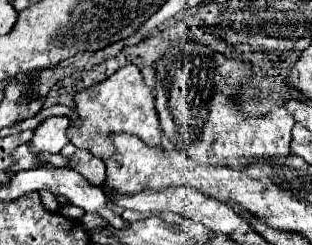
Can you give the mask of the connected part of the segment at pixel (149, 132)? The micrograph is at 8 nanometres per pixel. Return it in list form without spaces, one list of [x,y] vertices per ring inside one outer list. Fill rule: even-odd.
[[[134,63],[118,69],[102,83],[94,83],[92,87],[78,91],[74,95],[74,103],[78,119],[68,127],[68,139],[76,147],[88,149],[100,159],[108,159],[110,155],[114,155],[114,145],[108,139],[110,133],[130,133],[144,139],[144,143],[152,147],[162,143],[162,131],[152,103],[152,91],[144,83],[142,73]]]

